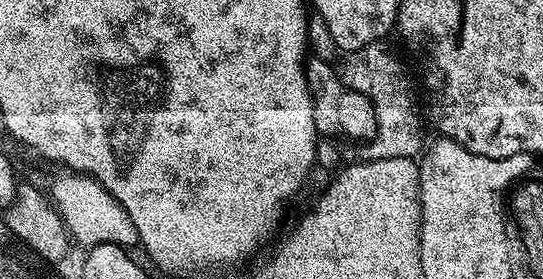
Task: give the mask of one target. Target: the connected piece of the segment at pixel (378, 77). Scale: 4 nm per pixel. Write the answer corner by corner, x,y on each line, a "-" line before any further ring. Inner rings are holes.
385,40
373,41
364,47
345,54
346,62
340,65
340,80
347,89
363,93
376,111
377,135
369,142
362,153
365,160
415,158
424,147
422,145
422,117
414,106
410,94
410,81
402,61
386,46
-
384,69
386,69
386,89
384,89

